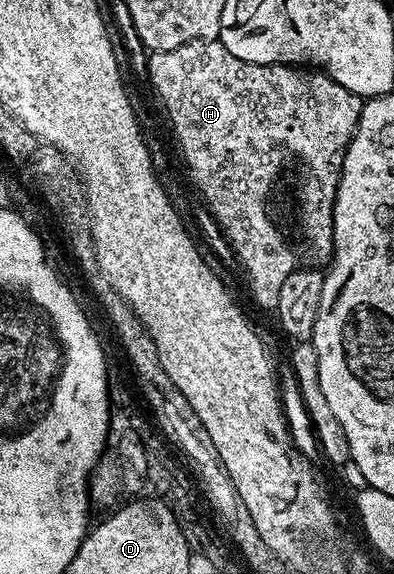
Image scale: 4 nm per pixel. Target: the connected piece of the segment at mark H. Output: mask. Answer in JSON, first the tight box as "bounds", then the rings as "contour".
{"bounds":[148,39,362,306],"contour":[[[219,39],[214,41],[187,41],[174,51],[152,53],[148,61],[148,77],[168,112],[168,121],[180,140],[180,149],[184,152],[184,161],[200,188],[206,204],[212,208],[218,224],[224,228],[234,252],[240,256],[244,269],[248,272],[248,281],[252,284],[252,297],[260,305],[275,306],[282,291],[282,283],[301,267],[320,267],[333,256],[332,248],[332,212],[336,202],[336,188],[340,182],[340,171],[344,167],[344,153],[356,134],[356,124],[360,118],[362,99],[359,95],[342,87],[323,71],[309,71],[304,67],[290,65],[259,65],[246,63],[238,55],[230,55]]]}

